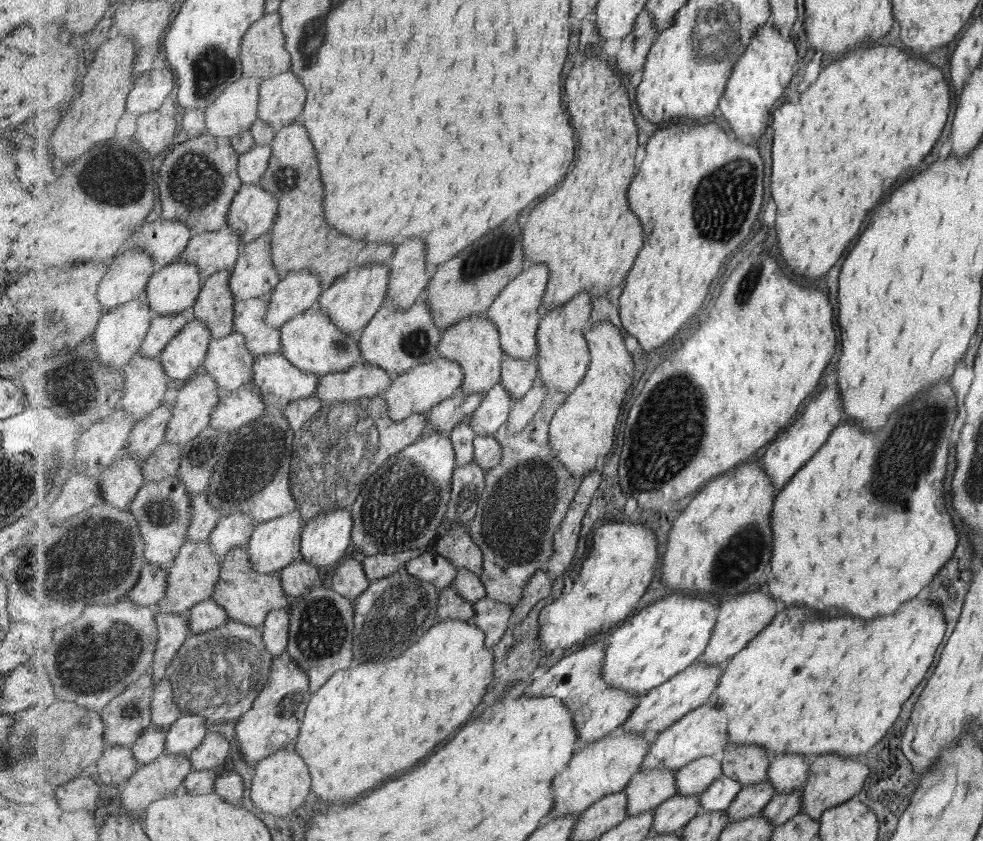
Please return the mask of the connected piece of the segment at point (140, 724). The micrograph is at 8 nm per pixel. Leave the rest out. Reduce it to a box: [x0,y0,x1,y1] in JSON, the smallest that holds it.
[101,669,156,746]

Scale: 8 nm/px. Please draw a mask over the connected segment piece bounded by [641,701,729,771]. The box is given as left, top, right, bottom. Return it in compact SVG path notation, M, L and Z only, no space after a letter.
M710 701L704 704L658 734L653 741L653 745L650 746L650 752L647 753L646 760L642 762L641 770L668 768L678 771L703 756L721 756L723 750L727 748L728 726L728 718L718 702Z

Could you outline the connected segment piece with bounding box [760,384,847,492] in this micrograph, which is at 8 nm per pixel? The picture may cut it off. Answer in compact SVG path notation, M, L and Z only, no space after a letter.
M839 384L829 386L829 388L825 386L820 394L805 407L805 412L800 420L795 420L787 432L780 433L770 443L760 460L769 478L774 482L777 492L781 492L787 487L791 478L819 452L839 424L846 419L847 410L844 409L842 396Z

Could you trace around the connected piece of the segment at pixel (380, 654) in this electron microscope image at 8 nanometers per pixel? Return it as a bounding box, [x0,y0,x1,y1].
[354,565,441,662]

